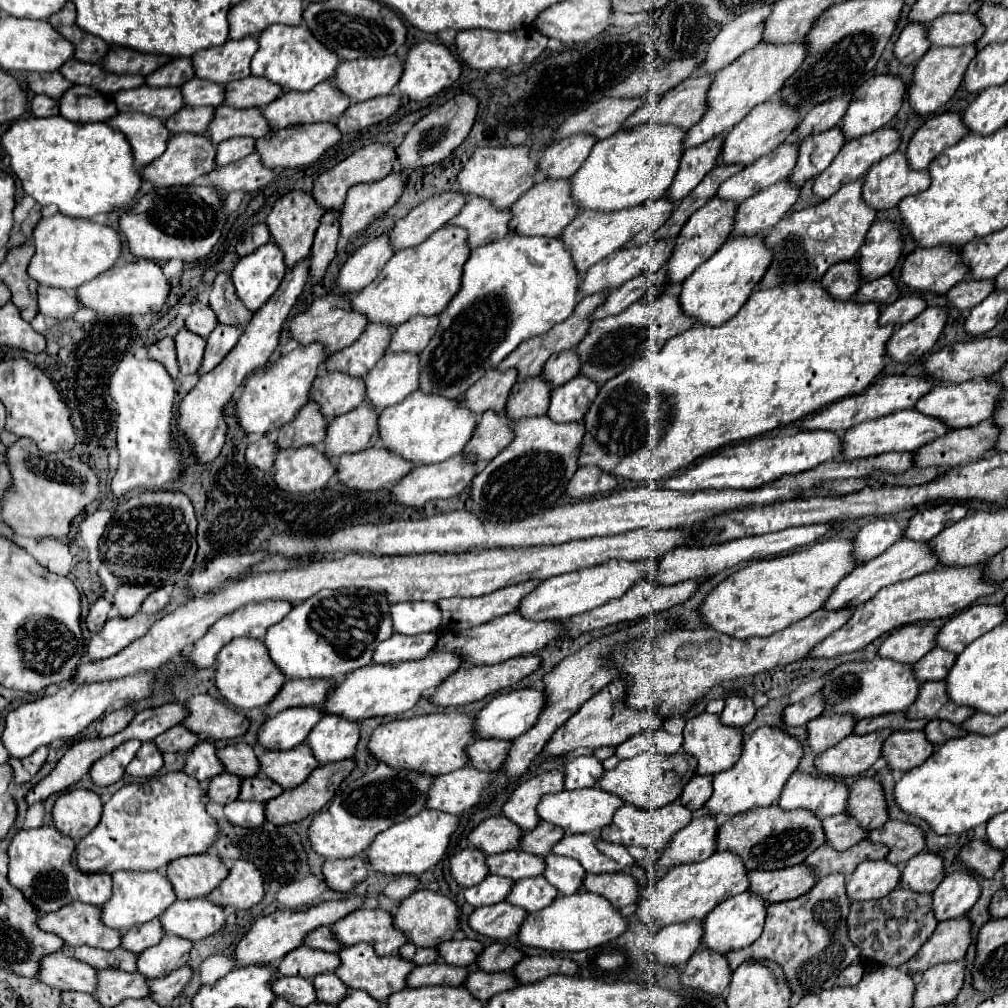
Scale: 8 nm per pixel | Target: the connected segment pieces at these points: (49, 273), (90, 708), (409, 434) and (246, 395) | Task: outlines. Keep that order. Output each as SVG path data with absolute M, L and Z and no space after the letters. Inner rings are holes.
M62 213L40 219L32 237L36 253L28 265L28 275L40 285L60 287L66 291L74 291L86 281L92 281L110 269L120 255L120 237L116 229L90 219L72 219Z
M154 671L152 673L138 673L134 677L126 677L126 679L120 679L120 681L110 681L110 683L92 683L92 685L72 685L67 681L61 682L59 684L50 685L51 695L47 695L47 690L45 690L44 696L39 697L35 701L30 700L26 703L21 703L20 707L12 709L8 715L6 715L6 727L2 731L2 745L6 747L8 755L10 757L28 757L30 753L34 753L40 745L50 745L52 741L56 741L58 737L64 737L64 739L70 739L74 737L76 733L80 733L86 725L90 725L94 719L102 717L106 711L112 709L114 701L138 701L142 697L148 695L150 691L150 685L154 681Z
M418 391L410 393L398 405L382 409L378 415L378 433L382 447L404 457L404 461L410 461L414 467L440 463L448 457L458 455L468 443L474 427L476 415L468 413L468 409L462 409L456 401Z
M312 343L306 347L296 347L294 351L278 357L278 363L268 365L264 369L258 369L256 373L252 373L250 383L244 385L244 391L234 405L238 425L248 435L252 435L252 433L264 435L264 433L268 433L268 431L272 433L274 429L292 421L294 415L298 413L298 409L306 405L310 385L316 377L316 367L324 359L326 359L326 355L324 355L322 347Z

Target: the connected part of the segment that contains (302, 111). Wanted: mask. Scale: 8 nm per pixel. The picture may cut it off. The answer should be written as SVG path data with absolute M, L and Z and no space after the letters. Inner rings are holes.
M324 81L316 85L316 89L310 89L308 93L282 93L278 99L262 107L260 111L264 113L268 125L272 129L284 129L284 127L294 127L294 125L304 125L304 123L336 123L340 115L348 109L350 99L344 97L332 83Z

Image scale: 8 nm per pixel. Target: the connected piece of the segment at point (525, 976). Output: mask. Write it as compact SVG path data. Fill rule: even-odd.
M536 955L536 957L524 957L516 967L512 969L512 975L518 983L536 983L550 975L574 975L576 963L562 957L550 957L550 955Z

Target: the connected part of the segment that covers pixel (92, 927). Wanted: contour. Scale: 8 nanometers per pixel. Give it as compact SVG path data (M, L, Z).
M72 903L54 913L38 917L38 927L60 935L66 947L88 945L96 949L116 949L120 945L120 931L108 929L100 923L100 909L96 905Z

